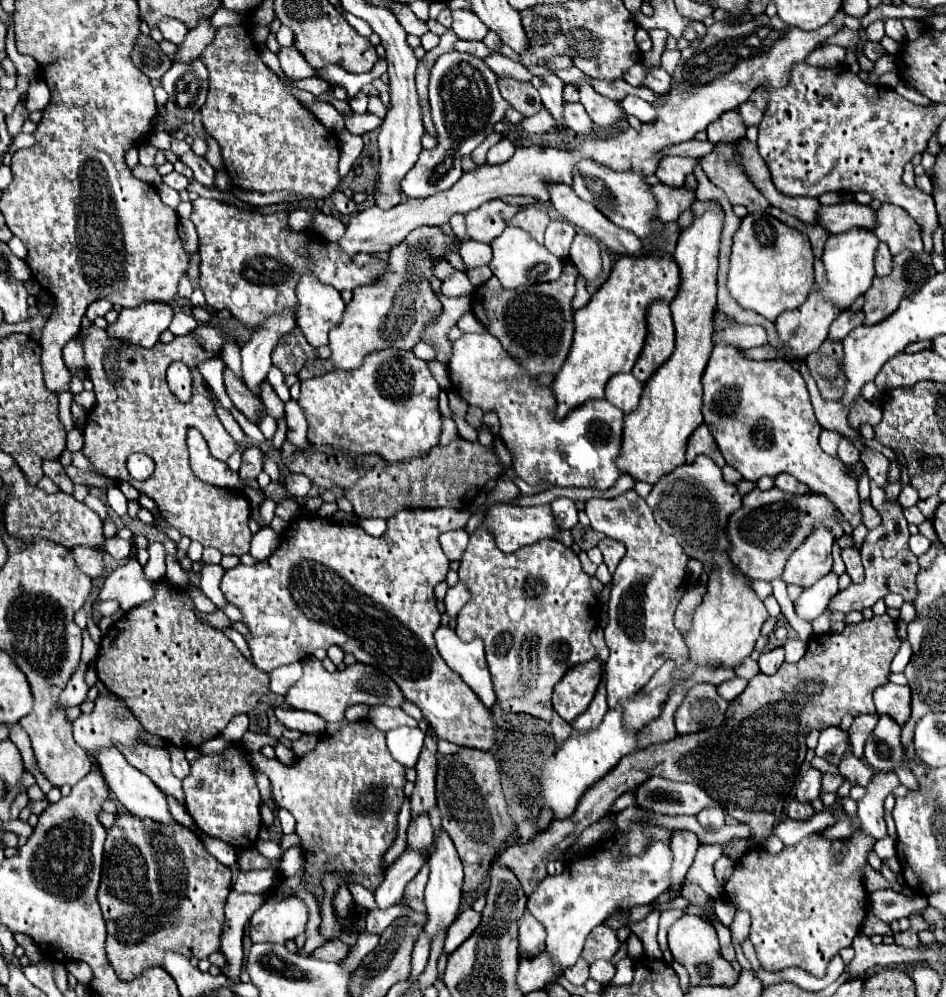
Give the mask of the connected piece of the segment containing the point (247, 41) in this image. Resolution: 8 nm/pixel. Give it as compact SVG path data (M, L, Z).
M250 24L218 28L212 44L202 52L202 60L210 72L210 92L200 108L202 124L220 144L224 166L234 186L256 192L290 190L328 198L340 184L338 138L260 60L250 36Z

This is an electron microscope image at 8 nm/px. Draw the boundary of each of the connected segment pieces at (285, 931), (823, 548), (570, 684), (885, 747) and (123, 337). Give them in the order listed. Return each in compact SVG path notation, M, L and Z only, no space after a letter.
M300 898L266 900L250 918L250 940L286 944L304 932L306 920L308 908Z
M828 528L814 530L812 536L790 556L782 580L786 584L796 584L800 588L810 588L816 580L832 570L832 544L834 536Z
M590 660L570 668L554 688L554 696L552 696L554 710L566 722L572 722L588 708L600 680L602 680L600 660Z
M890 716L878 718L878 724L864 746L864 760L874 772L894 772L906 762L900 726Z
M144 302L138 308L124 308L118 320L106 328L108 336L124 346L152 348L168 328L174 308L164 302Z

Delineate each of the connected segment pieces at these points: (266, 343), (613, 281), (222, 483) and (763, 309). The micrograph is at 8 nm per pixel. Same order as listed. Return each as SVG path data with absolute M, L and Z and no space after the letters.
M290 310L272 316L256 334L252 334L250 342L242 348L242 378L254 396L258 396L258 386L262 380L266 380L266 374L272 366L270 356L278 338L284 336L284 332L290 332L294 326L296 320L292 318Z
M656 250L648 256L620 256L614 262L614 268L608 276L608 280L592 294L590 302L580 308L574 314L574 342L570 348L570 354L562 366L562 370L556 374L556 380L552 384L552 390L556 394L558 400L558 408L556 408L556 418L564 418L570 410L578 408L578 404L584 404L586 400L592 398L604 398L604 386L606 382L620 372L630 372L634 362L638 360L642 346L644 346L644 338L646 338L646 312L648 306L658 302L658 300L666 300L672 302L678 286L680 286L680 268L676 264L676 260L672 258L670 252L664 250Z
M198 430L188 432L188 448L190 448L190 468L196 474L196 478L200 478L206 484L220 486L220 488L230 488L230 490L240 488L238 474L232 472L226 466L226 462L216 460L208 452L208 444L204 442Z
M752 212L742 218L734 234L730 256L728 290L732 298L774 322L778 314L802 306L814 288L814 254L808 236L786 226L766 212Z

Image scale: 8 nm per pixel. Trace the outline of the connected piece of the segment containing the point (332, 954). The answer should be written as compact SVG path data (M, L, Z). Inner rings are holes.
M328 940L320 948L316 948L312 952L312 956L318 958L318 960L326 960L326 962L340 962L340 960L346 958L348 950L350 950L350 946L344 944L342 940Z

